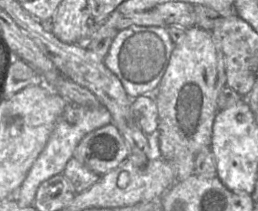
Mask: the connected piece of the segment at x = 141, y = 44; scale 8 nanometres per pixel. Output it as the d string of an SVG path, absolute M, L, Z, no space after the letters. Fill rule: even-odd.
M133 25L118 32L102 61L117 76L127 96L133 100L142 95L149 96L157 90L169 65L174 46L166 28Z

